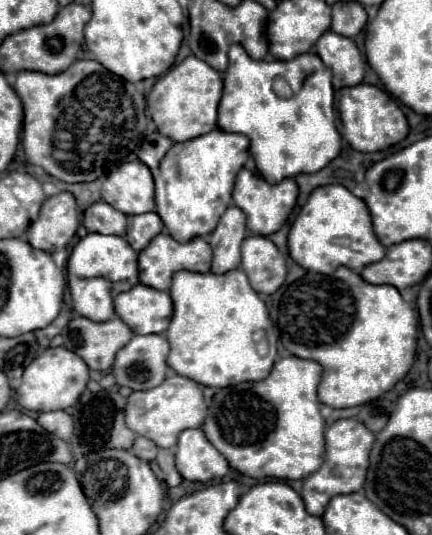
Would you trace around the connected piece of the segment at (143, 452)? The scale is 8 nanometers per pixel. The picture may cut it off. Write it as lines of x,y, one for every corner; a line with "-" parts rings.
137,437
131,451
133,451
135,457
139,457
143,461
153,461
157,457
157,453
159,453
159,447
155,443
151,443
149,439
145,439
145,437

